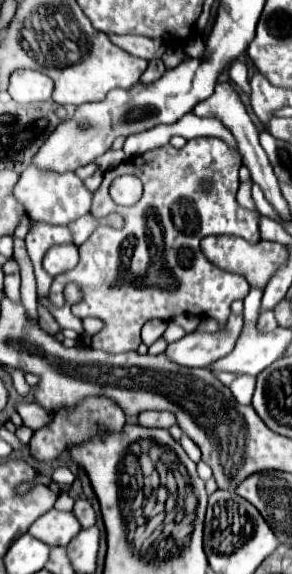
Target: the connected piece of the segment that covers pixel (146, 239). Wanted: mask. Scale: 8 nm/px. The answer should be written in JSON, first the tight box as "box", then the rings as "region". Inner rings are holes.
{"box":[49,113,261,353],"region":[[[187,113],[179,123],[157,125],[155,129],[147,129],[143,133],[127,137],[123,151],[131,159],[105,171],[103,183],[93,193],[91,203],[91,215],[95,219],[101,219],[113,211],[121,211],[125,227],[117,231],[107,225],[99,225],[81,245],[79,265],[57,275],[49,291],[51,303],[63,307],[65,285],[79,285],[83,297],[79,303],[71,305],[73,315],[81,319],[99,317],[103,321],[103,329],[93,335],[93,349],[101,349],[107,353],[137,351],[137,347],[141,345],[139,333],[145,321],[171,321],[181,313],[209,315],[223,321],[225,325],[231,303],[245,297],[249,287],[245,285],[245,277],[215,267],[211,261],[205,259],[199,247],[201,239],[207,235],[237,235],[243,239],[261,241],[261,215],[257,211],[241,207],[235,199],[241,167],[241,155],[235,149],[235,139],[229,135],[227,129],[223,129],[223,125],[219,125],[219,121],[215,121],[213,117],[199,119],[193,113]],[[207,133],[215,137],[199,137]],[[173,135],[181,135],[191,141],[187,141],[181,149],[165,145]],[[127,173],[133,173],[143,181],[143,197],[133,207],[115,205],[109,197],[111,181]]]}

